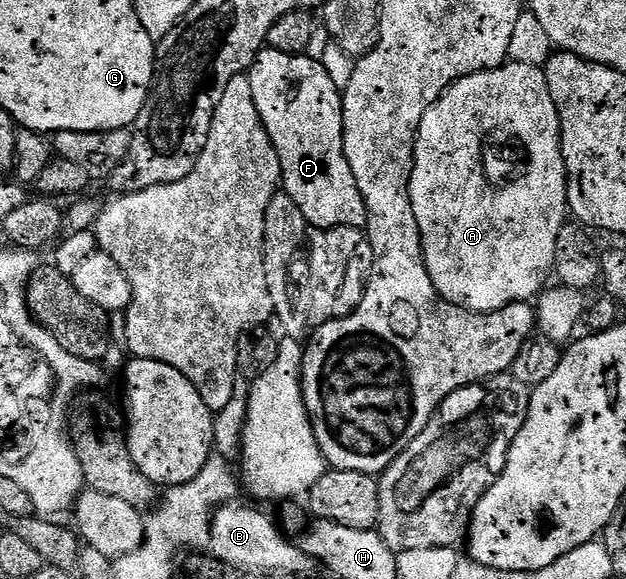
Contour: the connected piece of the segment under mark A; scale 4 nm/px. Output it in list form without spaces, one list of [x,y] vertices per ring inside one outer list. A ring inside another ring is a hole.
[[[510,61],[499,69],[481,69],[478,73],[468,75],[456,83],[452,83],[442,92],[440,99],[424,111],[418,128],[418,140],[414,143],[414,166],[410,176],[410,198],[412,199],[412,211],[416,215],[416,223],[422,240],[422,254],[428,267],[428,275],[436,287],[436,291],[451,305],[458,305],[461,309],[467,309],[473,313],[495,313],[509,305],[515,305],[517,301],[533,302],[543,289],[547,288],[549,277],[554,273],[554,260],[556,259],[556,239],[560,231],[568,223],[568,202],[570,199],[570,179],[566,175],[566,160],[562,154],[562,124],[556,103],[548,91],[548,79],[545,68],[528,63],[516,63]],[[495,131],[515,133],[529,150],[530,173],[526,174],[526,181],[518,181],[511,190],[492,191],[491,185],[487,185],[484,179],[484,165],[480,163],[480,151],[484,138]]]

